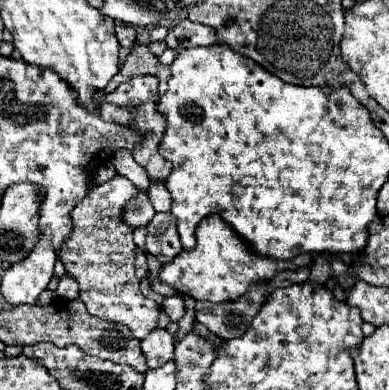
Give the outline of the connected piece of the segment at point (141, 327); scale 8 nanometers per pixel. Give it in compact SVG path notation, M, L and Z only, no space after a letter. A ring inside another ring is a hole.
M114 176L106 184L92 186L90 194L70 212L72 232L56 254L66 274L78 282L78 300L84 302L92 316L122 322L136 338L146 338L146 334L158 326L160 312L158 306L138 290L134 276L136 244L132 240L132 228L122 222L122 208L136 192L136 186L124 176Z

